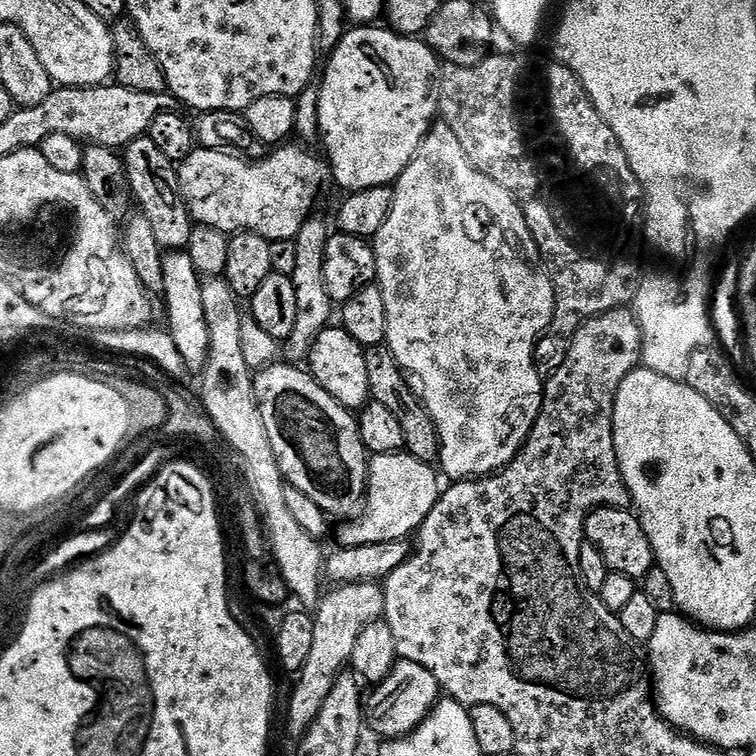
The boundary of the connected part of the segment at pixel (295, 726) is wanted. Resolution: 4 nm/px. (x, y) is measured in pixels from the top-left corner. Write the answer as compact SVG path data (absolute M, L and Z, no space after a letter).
M379 583L340 584L332 589L334 590L329 596L327 593L315 605L314 643L310 655L306 657L306 666L302 666L295 677L296 685L293 686L292 697L288 700L288 728L296 738L302 737L314 722L323 700L349 665L358 634L362 634L365 626L381 619L384 614L384 594Z

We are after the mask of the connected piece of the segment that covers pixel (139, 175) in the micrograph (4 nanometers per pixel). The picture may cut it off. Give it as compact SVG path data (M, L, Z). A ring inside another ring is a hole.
M147 134L140 136L123 149L124 175L127 187L132 187L132 196L140 203L139 211L150 218L150 227L158 246L165 250L184 250L190 242L194 221L188 215L184 200L180 196L180 185L176 183L177 165L158 146L154 146Z

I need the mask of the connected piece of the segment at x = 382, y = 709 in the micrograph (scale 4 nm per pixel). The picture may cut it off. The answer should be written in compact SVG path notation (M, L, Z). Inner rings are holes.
M397 659L388 677L369 692L372 693L369 696L367 693L363 701L363 723L369 733L377 732L378 735L384 736L380 738L385 741L410 735L432 712L432 707L442 696L440 683L436 681L434 674L418 666L416 662L402 659Z

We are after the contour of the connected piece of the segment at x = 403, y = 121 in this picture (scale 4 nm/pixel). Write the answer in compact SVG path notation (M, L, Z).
M356 26L345 31L327 60L328 65L322 68L324 81L318 84L318 136L321 141L324 139L323 155L331 179L336 179L337 186L344 188L345 193L395 185L434 123L436 53L423 39L402 36L384 26Z

